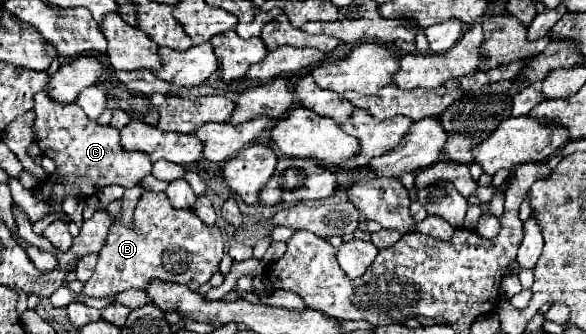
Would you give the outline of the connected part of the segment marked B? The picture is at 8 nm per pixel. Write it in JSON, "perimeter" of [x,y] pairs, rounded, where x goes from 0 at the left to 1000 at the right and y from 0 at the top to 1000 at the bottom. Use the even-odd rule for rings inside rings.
{"perimeter":[[[246,572],[225,650],[225,680],[191,668],[181,728],[167,757],[160,823],[143,847],[143,883],[184,889],[215,865],[242,865],[259,829],[314,847],[338,871],[372,811],[382,763],[379,698],[369,674],[352,674],[328,626],[297,626],[280,578]]]}

